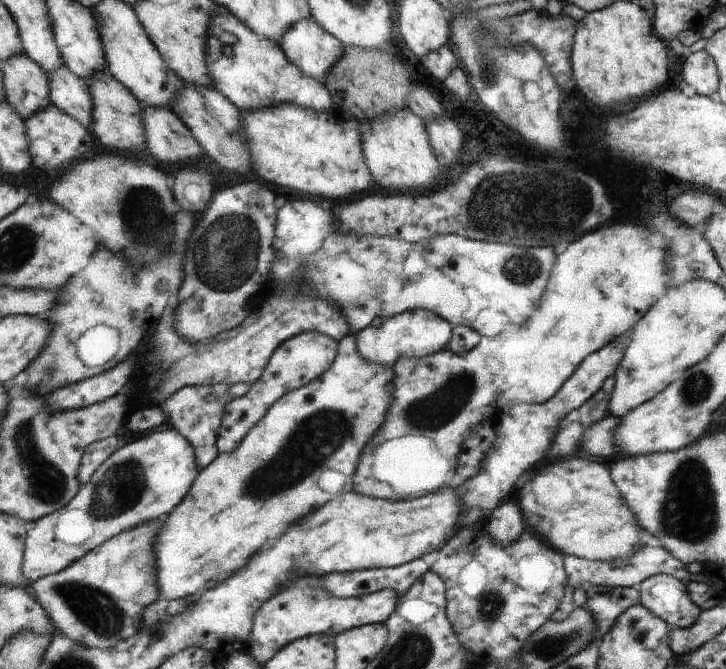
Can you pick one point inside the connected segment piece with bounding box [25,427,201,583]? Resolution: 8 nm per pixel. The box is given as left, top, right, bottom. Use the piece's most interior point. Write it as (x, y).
(145, 480)

